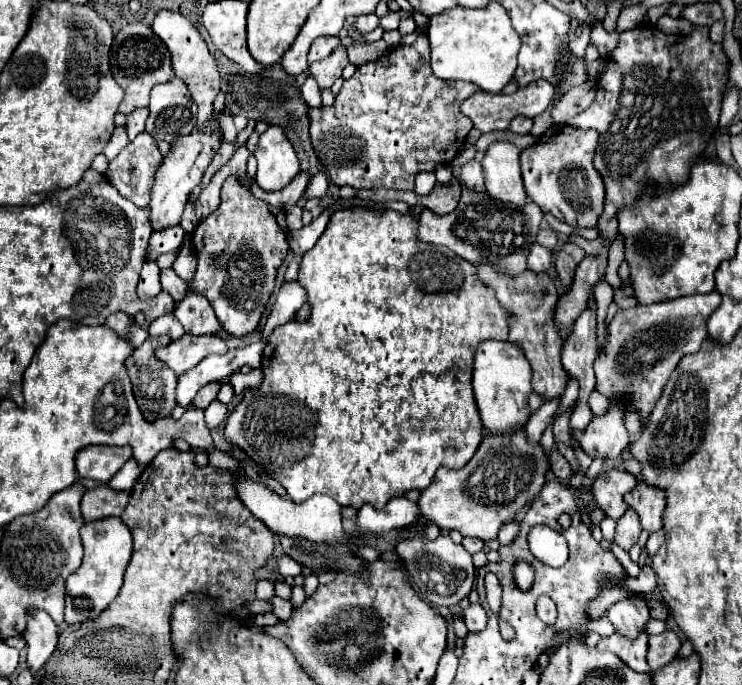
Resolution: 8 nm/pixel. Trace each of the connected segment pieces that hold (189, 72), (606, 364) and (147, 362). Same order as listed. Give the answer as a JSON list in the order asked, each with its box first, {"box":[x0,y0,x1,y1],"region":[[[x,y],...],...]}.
[{"box":[151,10,219,128],"region":[[[169,10],[157,12],[151,28],[165,42],[165,46],[169,48],[171,58],[173,58],[173,70],[175,70],[177,78],[181,78],[187,84],[187,88],[191,92],[191,98],[197,102],[197,108],[199,108],[197,128],[201,128],[207,122],[209,114],[213,112],[213,100],[219,94],[219,68],[217,68],[217,62],[215,62],[213,54],[209,52],[205,40],[201,38],[199,30],[185,16],[181,16],[179,12],[169,12]]]},{"box":[595,290,721,422],"region":[[[713,290],[711,294],[683,296],[671,302],[617,310],[609,322],[609,342],[595,360],[597,390],[611,398],[611,394],[619,394],[619,390],[631,386],[631,390],[635,390],[635,406],[631,406],[631,410],[639,412],[643,422],[659,400],[663,386],[679,360],[687,354],[695,354],[703,340],[707,340],[707,320],[719,304],[721,294]]]},{"box":[125,336,177,422],"region":[[[149,336],[139,348],[133,350],[133,354],[125,360],[131,384],[133,384],[133,394],[135,400],[143,412],[143,416],[153,422],[157,418],[165,418],[171,416],[171,410],[175,408],[177,400],[175,400],[175,388],[177,388],[177,376],[171,368],[167,368],[163,362],[157,360],[155,356],[155,348],[165,344],[169,340],[169,336]]]}]

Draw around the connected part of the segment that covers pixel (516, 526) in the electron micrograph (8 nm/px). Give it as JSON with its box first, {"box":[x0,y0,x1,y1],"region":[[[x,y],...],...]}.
{"box":[499,520,521,546],"region":[[[511,520],[509,524],[505,522],[503,524],[503,528],[499,530],[499,544],[501,546],[505,546],[505,544],[513,544],[515,542],[515,538],[519,536],[519,532],[521,532],[521,524],[519,524],[519,520]]]}

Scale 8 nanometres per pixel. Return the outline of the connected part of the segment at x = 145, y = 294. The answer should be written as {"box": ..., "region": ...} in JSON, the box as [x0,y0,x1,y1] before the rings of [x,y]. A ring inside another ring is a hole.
{"box":[137,260,161,300],"region":[[[147,260],[140,272],[137,294],[141,300],[147,300],[157,296],[161,291],[160,269],[155,261]]]}

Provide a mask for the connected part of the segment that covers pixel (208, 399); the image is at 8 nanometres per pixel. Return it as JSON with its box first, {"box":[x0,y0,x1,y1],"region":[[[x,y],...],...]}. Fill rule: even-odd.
{"box":[193,382,221,408],"region":[[[211,382],[211,384],[203,386],[203,388],[197,392],[197,396],[193,398],[193,406],[195,406],[195,408],[207,408],[207,406],[215,400],[219,388],[221,388],[221,382]]]}

